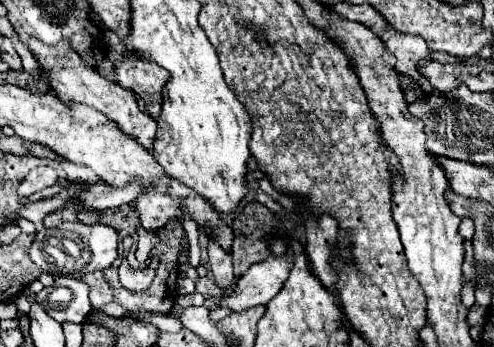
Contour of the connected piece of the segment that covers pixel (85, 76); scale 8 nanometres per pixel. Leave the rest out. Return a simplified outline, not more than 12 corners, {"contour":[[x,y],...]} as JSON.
{"contour":[[63,39],[29,49],[65,103],[95,107],[153,151],[157,121]]}

